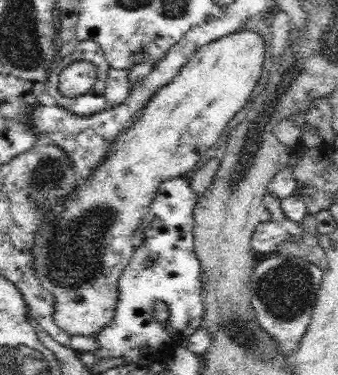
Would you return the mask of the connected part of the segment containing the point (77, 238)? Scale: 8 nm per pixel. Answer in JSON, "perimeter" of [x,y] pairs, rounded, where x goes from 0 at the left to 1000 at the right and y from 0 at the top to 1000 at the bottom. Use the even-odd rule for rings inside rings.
{"perimeter":[[[710,77],[698,88],[683,88],[630,109],[627,115],[609,117],[595,131],[583,133],[536,179],[536,189],[506,211],[494,227],[482,227],[476,237],[464,237],[464,248],[453,253],[450,264],[435,275],[435,283],[423,291],[414,312],[405,323],[370,344],[364,355],[352,355],[340,365],[340,376],[328,381],[328,403],[317,408],[317,419],[305,424],[305,435],[293,445],[281,445],[281,456],[269,461],[269,472],[243,491],[228,493],[228,504],[216,509],[210,525],[192,536],[192,563],[180,568],[180,584],[139,584],[139,595],[109,611],[109,627],[104,627],[98,688],[104,688],[104,701],[98,712],[104,715],[104,731],[109,731],[109,747],[127,757],[127,771],[139,773],[163,800],[163,835],[157,835],[157,856],[163,867],[172,867],[186,885],[198,885],[210,893],[251,893],[281,901],[281,893],[293,891],[305,872],[317,872],[322,856],[334,851],[340,840],[340,819],[346,813],[346,755],[364,717],[376,712],[391,677],[399,672],[399,659],[393,659],[391,637],[399,613],[414,605],[423,576],[444,552],[444,541],[459,525],[459,512],[464,509],[467,493],[485,483],[503,480],[506,475],[530,475],[536,469],[556,469],[565,464],[580,445],[589,443],[592,424],[609,411],[609,403],[624,397],[642,381],[642,373],[666,349],[666,339],[689,312],[719,291],[772,205],[772,181],[778,179],[778,165],[784,163],[784,109],[781,101],[757,88],[754,83],[740,83],[737,77]]]}

